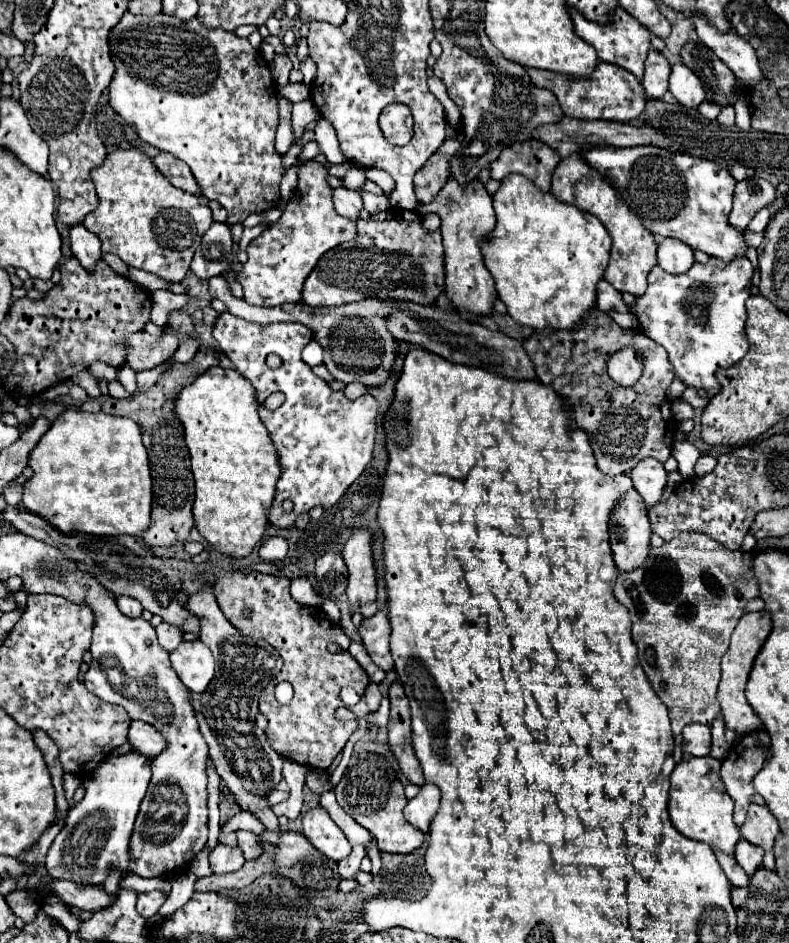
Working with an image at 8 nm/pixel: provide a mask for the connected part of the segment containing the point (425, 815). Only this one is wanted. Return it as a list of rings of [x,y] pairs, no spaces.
[[[425,784],[421,786],[421,792],[407,802],[403,814],[409,824],[427,834],[437,810],[439,810],[439,788],[435,784]]]

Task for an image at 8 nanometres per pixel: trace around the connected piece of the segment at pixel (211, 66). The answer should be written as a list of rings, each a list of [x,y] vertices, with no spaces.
[[[125,12],[121,22],[109,34],[109,46],[111,46],[111,58],[115,62],[115,74],[113,74],[113,80],[109,84],[109,104],[113,106],[113,110],[117,114],[121,114],[121,118],[129,126],[135,126],[135,132],[139,134],[139,138],[143,142],[147,142],[147,144],[151,144],[163,152],[171,152],[175,158],[183,160],[191,168],[191,172],[193,172],[193,176],[201,188],[201,194],[209,200],[217,200],[227,210],[227,224],[243,222],[249,214],[271,210],[279,204],[279,198],[281,198],[279,196],[279,182],[283,178],[283,156],[275,150],[275,130],[279,124],[275,82],[273,82],[273,76],[271,76],[267,62],[259,58],[259,52],[249,44],[247,38],[239,38],[235,32],[209,30],[203,24],[199,24],[197,18],[183,22],[179,18],[165,16],[165,14],[133,16],[133,14]]]

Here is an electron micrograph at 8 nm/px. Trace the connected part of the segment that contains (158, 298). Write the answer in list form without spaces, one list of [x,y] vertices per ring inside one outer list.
[[[164,289],[157,290],[151,294],[152,309],[151,321],[163,328],[166,325],[169,314],[174,310],[184,307],[189,301],[188,294],[173,294]]]

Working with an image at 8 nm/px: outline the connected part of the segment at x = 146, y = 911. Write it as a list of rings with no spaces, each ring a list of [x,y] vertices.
[[[161,890],[139,894],[139,900],[137,900],[137,912],[139,912],[143,918],[149,918],[149,916],[157,914],[157,910],[161,908],[163,902],[165,902],[165,894],[163,894]]]

